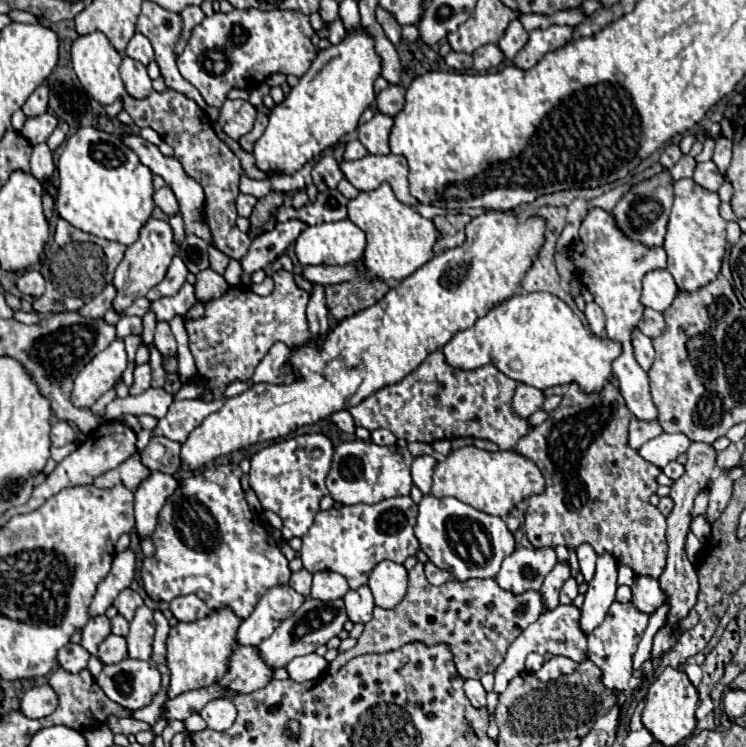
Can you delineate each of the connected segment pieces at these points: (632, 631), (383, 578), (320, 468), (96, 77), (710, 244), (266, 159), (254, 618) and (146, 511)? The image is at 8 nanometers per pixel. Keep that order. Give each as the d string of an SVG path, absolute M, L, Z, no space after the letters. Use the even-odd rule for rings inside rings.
M613 603L605 621L595 627L595 631L587 637L587 643L589 643L589 659L601 669L601 683L613 691L617 695L617 703L625 703L625 699L631 697L631 691L629 691L629 677L631 677L631 657L637 649L637 643L641 641L641 635L647 627L647 615L643 615L641 611L635 611L633 603Z
M379 563L369 577L369 589L375 605L381 609L395 609L407 591L407 571L399 563Z
M317 433L273 443L251 457L251 471L249 471L251 489L257 493L263 509L271 509L281 517L283 521L281 533L285 541L293 537L303 537L309 531L313 517L319 511L319 501L323 495L327 495L325 475L331 465L331 455L333 455L333 443L325 435ZM307 449L319 449L321 457L313 459Z
M101 31L79 35L73 41L73 47L71 47L71 63L73 63L73 69L75 69L75 73L77 73L83 89L95 101L99 101L103 105L109 105L115 99L121 99L125 95L125 89L123 89L123 83L121 83L121 77L119 77L121 61L123 61L123 55L109 43L107 35L101 33Z
M679 179L673 185L675 201L669 215L667 237L667 269L677 281L679 291L695 291L717 277L725 255L725 219L719 215L719 195L699 187L693 179Z
M363 25L349 29L341 43L319 51L309 71L291 89L289 97L275 105L269 125L253 147L259 169L295 173L309 159L333 147L343 135L357 129L363 111L375 101L373 83L381 75L381 57L375 51L375 39Z
M289 585L271 587L271 591L267 591L257 603L255 611L241 623L237 631L237 643L257 647L283 619L287 619L287 615L293 615L303 601L303 595L293 591Z
M151 471L147 479L143 479L135 491L135 521L137 521L137 533L151 537L151 531L157 523L159 507L163 507L167 495L175 491L177 479L173 475Z

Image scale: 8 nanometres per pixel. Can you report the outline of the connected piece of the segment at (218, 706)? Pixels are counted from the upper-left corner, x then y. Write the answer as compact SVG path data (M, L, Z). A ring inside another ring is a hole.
M221 697L221 699L209 701L199 715L205 719L205 723L207 723L209 729L223 731L223 729L227 729L227 727L233 725L237 709L235 709L235 705L233 705L231 699Z

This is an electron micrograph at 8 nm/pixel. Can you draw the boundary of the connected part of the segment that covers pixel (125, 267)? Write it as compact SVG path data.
M149 219L141 231L139 231L139 239L127 247L123 261L119 263L115 277L113 277L113 285L117 287L117 297L113 303L113 309L117 313L121 313L123 309L127 309L137 297L145 297L147 291L151 287L155 287L157 283L163 281L167 267L171 263L171 259L177 253L177 241L173 237L173 229L167 221L157 221L157 219Z

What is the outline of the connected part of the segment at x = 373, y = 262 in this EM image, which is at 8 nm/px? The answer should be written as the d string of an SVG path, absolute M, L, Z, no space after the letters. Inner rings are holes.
M383 183L375 191L359 193L355 199L349 201L347 209L349 219L367 235L363 263L367 267L369 277L381 277L385 281L403 281L419 267L423 267L431 257L435 257L433 247L441 239L439 229L431 219L425 219L415 207L403 205L393 195L387 183Z

